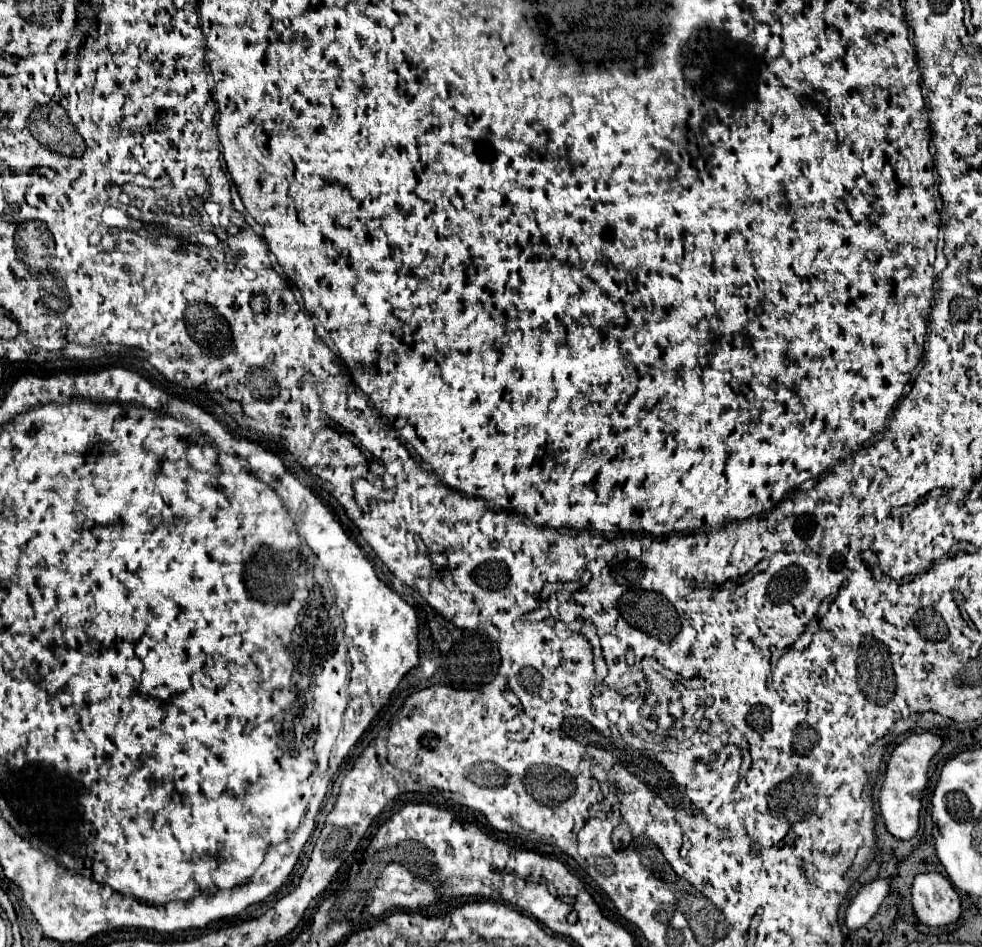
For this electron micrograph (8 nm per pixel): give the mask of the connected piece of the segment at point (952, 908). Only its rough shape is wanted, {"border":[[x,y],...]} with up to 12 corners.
{"border":[[940,873],[912,885],[916,917],[928,927],[960,919],[960,895]]}

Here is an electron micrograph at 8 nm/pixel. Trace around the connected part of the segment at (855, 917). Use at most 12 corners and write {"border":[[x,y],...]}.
{"border":[[890,883],[864,885],[846,909],[850,931],[864,927],[878,913]]}

